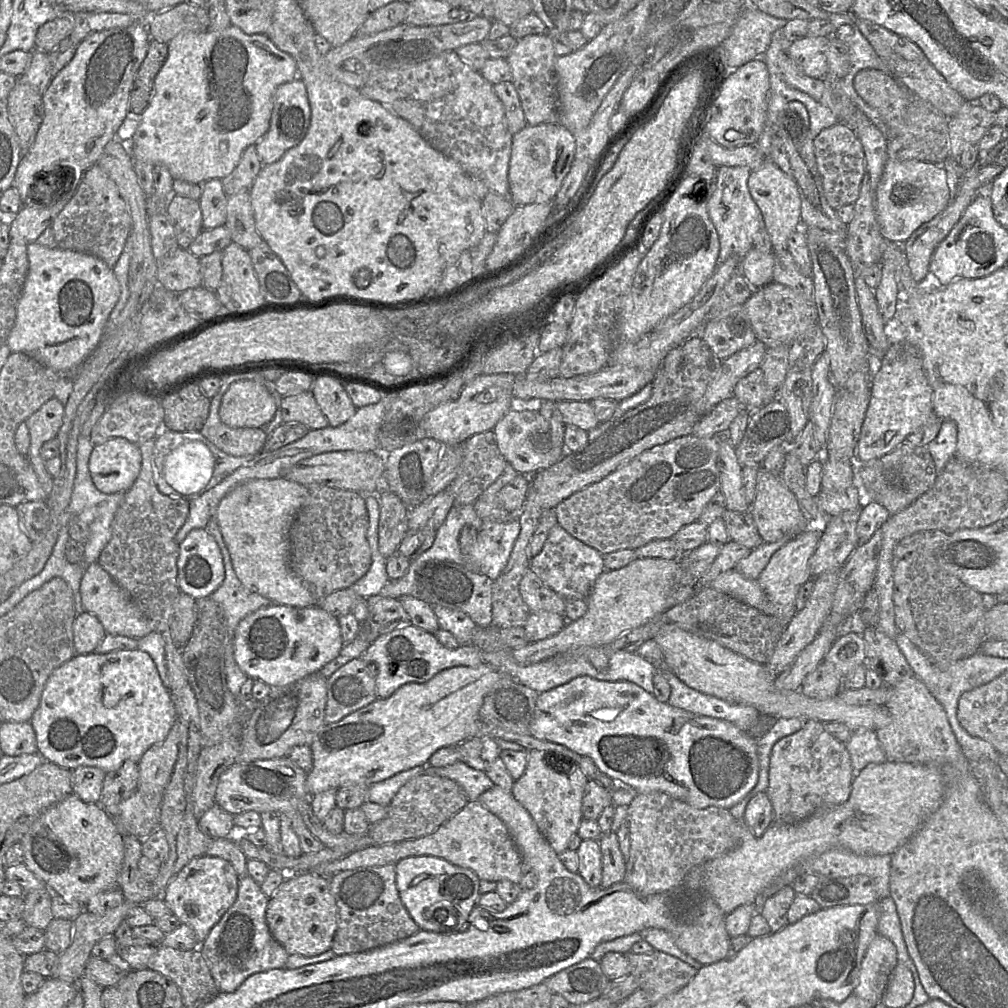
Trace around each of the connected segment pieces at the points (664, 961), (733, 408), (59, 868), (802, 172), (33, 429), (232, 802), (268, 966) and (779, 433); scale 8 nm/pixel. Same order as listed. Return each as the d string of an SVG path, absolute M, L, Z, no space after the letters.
M660 951L647 954L624 954L630 966L630 975L637 978L652 1005L678 992L697 974L697 970L682 960Z
M732 395L716 404L701 418L694 426L691 434L697 437L710 437L716 433L727 432L730 424L742 410L747 409Z
M72 793L43 811L19 841L24 850L24 863L44 881L53 894L84 905L95 894L118 888L118 876L124 858L123 830L98 803L87 803Z
M773 77L770 79L766 120L767 124L753 146L763 152L796 184L801 200L801 221L807 227L838 233L846 238L848 225L841 221L825 197L813 145L813 140L823 129L838 123L837 117L829 108L806 93L789 86L779 77Z
M52 397L24 421L30 435L27 457L47 496L52 491L53 477L45 468L45 461L41 457L41 448L45 442L57 437L63 416L64 405L58 399Z
M288 756L247 763L235 762L220 775L215 802L233 816L253 810L259 813L276 812L280 816L288 817L298 836L302 854L316 853L321 851L324 845L311 834L298 811L299 800L311 799L306 777L307 773Z
M245 873L240 878L235 902L200 944L198 950L208 964L219 993L236 991L253 974L285 968L289 954L269 930L266 921L268 901L260 885Z
M775 399L768 405L749 409L748 424L740 443L735 447L735 452L742 468L762 464L763 459L775 448L785 446L785 451L790 447L791 417L786 405Z

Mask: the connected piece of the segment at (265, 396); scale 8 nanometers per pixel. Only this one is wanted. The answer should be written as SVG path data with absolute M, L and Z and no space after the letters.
M240 380L223 395L219 416L232 428L260 428L272 420L275 411L275 401L261 383Z

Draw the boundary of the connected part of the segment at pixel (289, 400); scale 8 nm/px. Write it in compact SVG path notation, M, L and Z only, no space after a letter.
M311 391L282 396L280 409L285 423L301 423L310 430L329 426Z

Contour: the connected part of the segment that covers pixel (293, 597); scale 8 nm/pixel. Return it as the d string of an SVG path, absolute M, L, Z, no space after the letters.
M283 477L257 479L232 489L220 501L215 512L214 518L229 550L237 577L249 590L270 599L273 603L297 607L318 606L317 598L311 588L291 569L289 563L289 531L298 511L308 497L309 489L306 486Z

